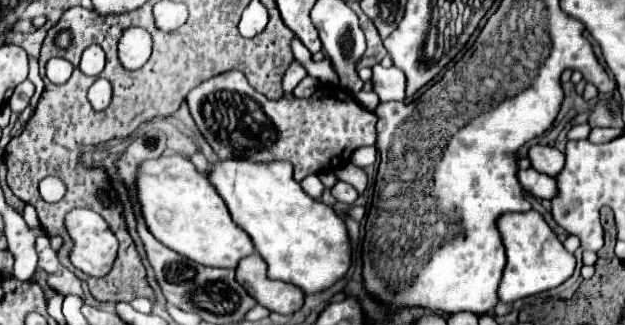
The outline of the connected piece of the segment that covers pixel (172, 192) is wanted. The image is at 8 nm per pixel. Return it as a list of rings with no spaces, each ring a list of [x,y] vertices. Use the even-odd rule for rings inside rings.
[[[180,154],[144,160],[136,170],[136,196],[148,230],[164,246],[204,266],[236,268],[240,258],[254,252],[252,240],[234,226],[228,208],[214,186]]]

